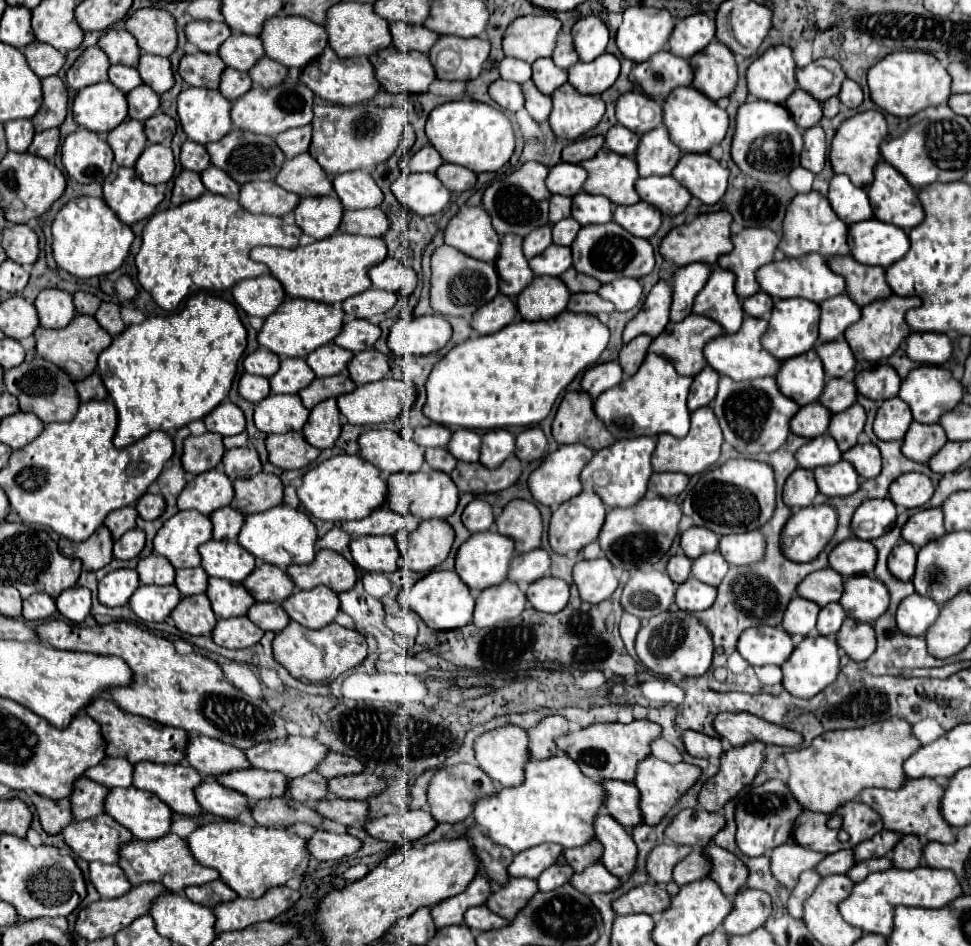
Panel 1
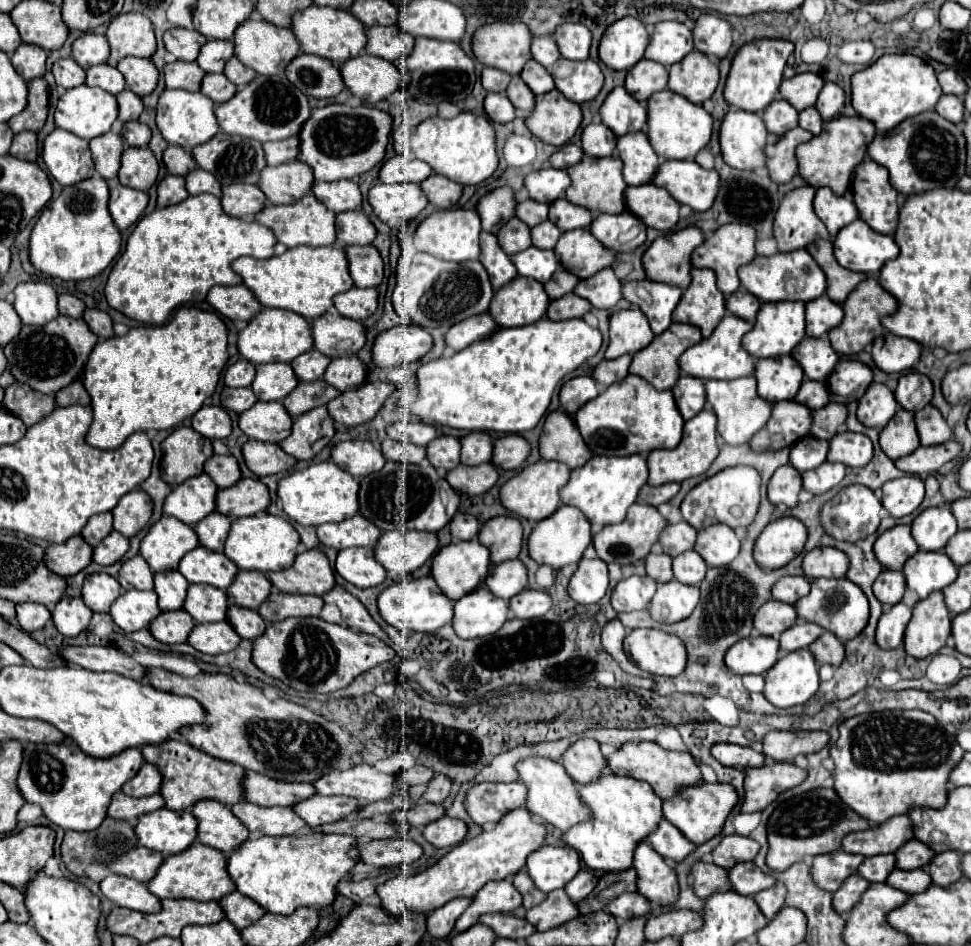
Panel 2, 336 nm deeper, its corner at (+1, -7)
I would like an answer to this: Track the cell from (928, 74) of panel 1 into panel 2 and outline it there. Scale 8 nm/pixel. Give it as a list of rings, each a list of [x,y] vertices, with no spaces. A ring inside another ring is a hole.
[[[881,55],[873,65],[851,77],[851,105],[881,131],[891,131],[903,119],[931,111],[943,95],[933,67],[917,55]]]

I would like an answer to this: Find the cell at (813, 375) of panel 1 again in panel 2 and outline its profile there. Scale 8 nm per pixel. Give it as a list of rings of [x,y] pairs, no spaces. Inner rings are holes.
[[[775,357],[771,361],[757,361],[755,379],[761,397],[771,403],[789,401],[803,383],[803,369],[793,357]]]

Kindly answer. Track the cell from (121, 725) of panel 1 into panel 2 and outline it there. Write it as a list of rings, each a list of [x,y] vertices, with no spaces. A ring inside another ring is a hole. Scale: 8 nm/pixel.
[[[167,739],[159,745],[143,745],[141,753],[147,763],[159,769],[163,777],[161,797],[165,799],[165,805],[173,811],[189,809],[193,803],[201,799],[215,799],[215,801],[221,801],[223,805],[233,805],[233,803],[243,801],[241,779],[243,779],[245,769],[241,765],[211,757],[181,739]]]

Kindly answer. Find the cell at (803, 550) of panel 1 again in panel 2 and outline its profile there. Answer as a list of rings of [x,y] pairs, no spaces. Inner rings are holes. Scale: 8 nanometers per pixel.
[[[795,517],[771,521],[755,541],[755,561],[765,569],[779,569],[795,559],[807,543],[807,527]]]

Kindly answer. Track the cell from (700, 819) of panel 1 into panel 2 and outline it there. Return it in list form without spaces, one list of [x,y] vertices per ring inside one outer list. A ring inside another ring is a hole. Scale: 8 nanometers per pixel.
[[[727,835],[721,843],[713,849],[713,863],[719,867],[733,867],[741,861],[751,861],[759,851],[759,843],[751,837],[741,835]]]

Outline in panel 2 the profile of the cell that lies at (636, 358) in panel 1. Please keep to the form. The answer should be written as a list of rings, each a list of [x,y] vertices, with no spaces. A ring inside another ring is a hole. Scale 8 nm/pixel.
[[[621,355],[621,357],[611,359],[611,361],[603,359],[595,367],[593,379],[605,387],[609,387],[611,383],[617,383],[617,381],[623,381],[629,375],[629,363],[631,363],[631,355]]]

